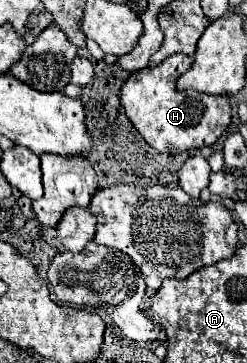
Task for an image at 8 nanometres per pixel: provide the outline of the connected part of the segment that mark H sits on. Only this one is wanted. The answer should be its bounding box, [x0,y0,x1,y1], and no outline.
[120,54,230,152]

